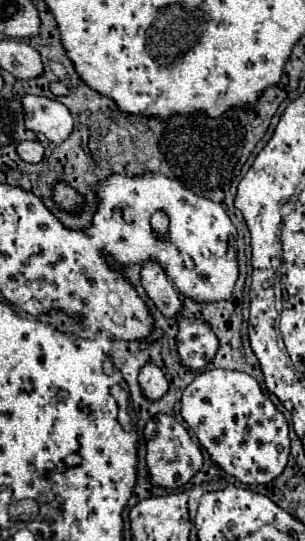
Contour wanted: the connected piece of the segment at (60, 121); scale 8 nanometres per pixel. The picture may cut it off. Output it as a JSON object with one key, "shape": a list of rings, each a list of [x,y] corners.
{"shape":[[[25,95],[21,103],[25,109],[27,129],[43,133],[53,143],[61,143],[69,137],[73,129],[73,117],[63,103],[41,95]]]}

